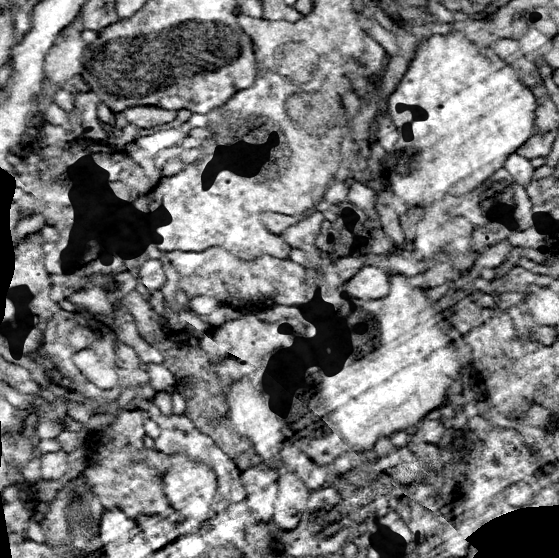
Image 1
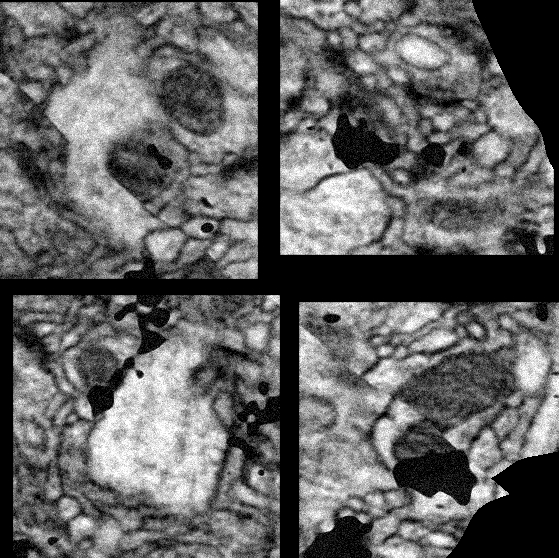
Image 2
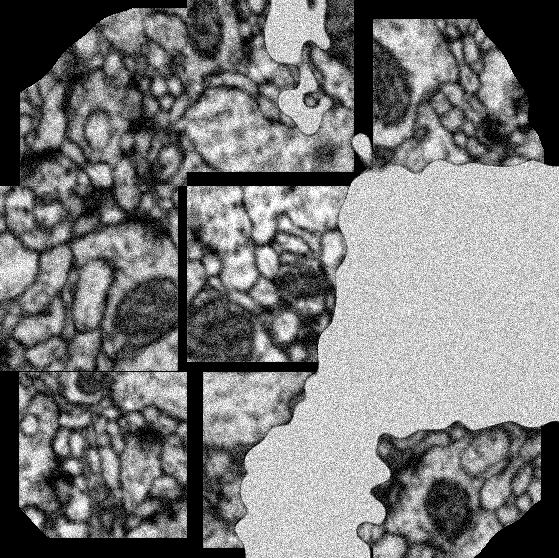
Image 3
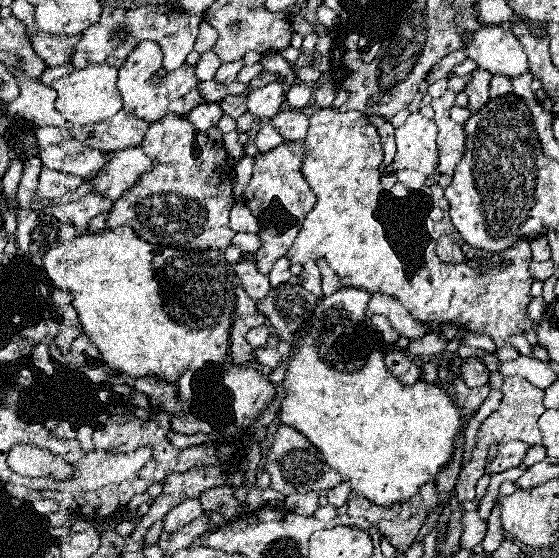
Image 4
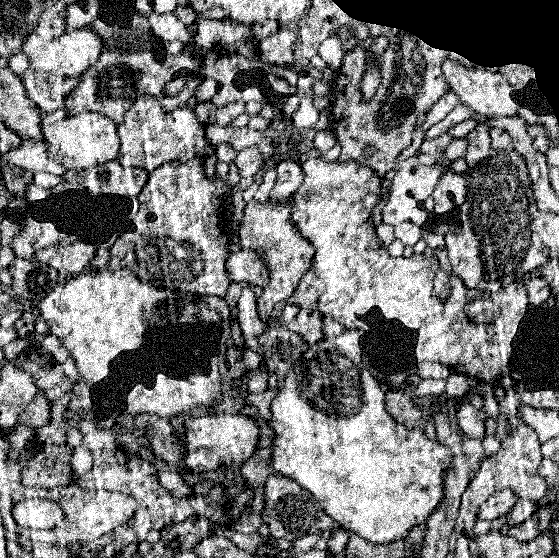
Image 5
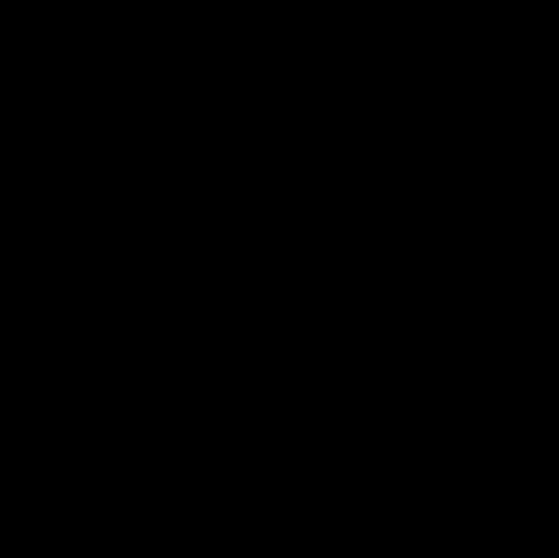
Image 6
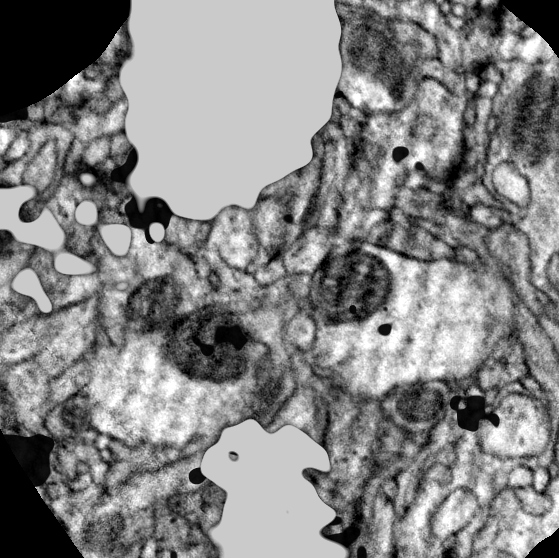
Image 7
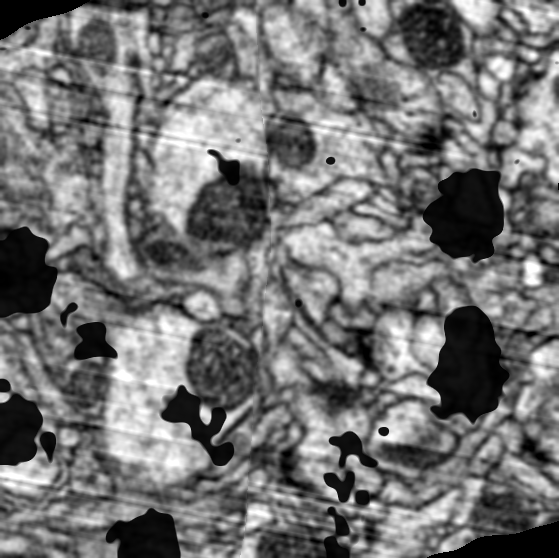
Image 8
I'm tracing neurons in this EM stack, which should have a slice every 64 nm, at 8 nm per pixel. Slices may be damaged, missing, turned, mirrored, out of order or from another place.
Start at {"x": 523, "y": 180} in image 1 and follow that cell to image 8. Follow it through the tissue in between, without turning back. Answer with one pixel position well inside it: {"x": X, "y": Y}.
{"x": 68, "y": 437}

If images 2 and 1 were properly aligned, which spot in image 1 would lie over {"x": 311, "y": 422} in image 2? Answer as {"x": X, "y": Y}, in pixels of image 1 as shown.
{"x": 312, "y": 103}

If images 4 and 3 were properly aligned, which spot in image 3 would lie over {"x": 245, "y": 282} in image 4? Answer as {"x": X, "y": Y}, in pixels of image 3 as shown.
{"x": 246, "y": 293}

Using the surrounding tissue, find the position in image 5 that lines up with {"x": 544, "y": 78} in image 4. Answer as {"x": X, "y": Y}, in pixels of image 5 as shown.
{"x": 541, "y": 124}

